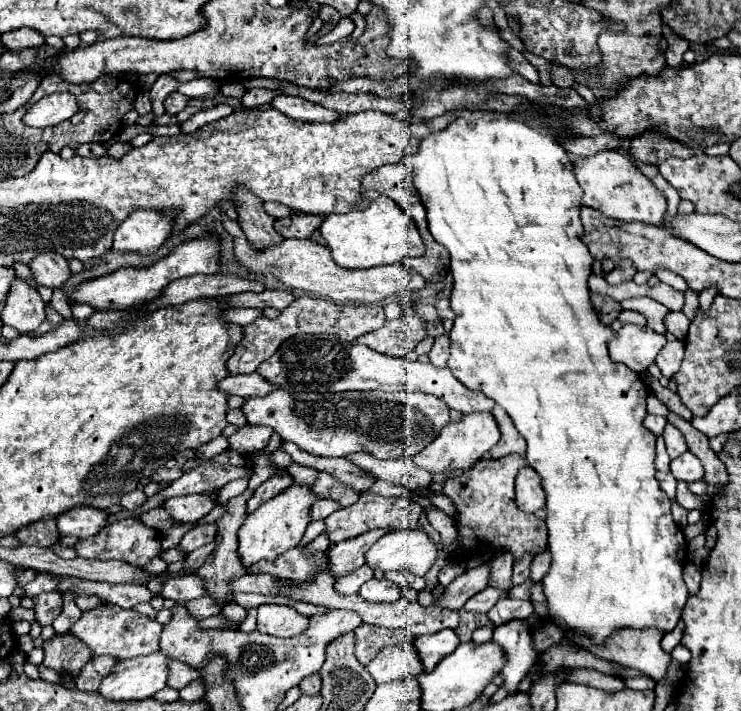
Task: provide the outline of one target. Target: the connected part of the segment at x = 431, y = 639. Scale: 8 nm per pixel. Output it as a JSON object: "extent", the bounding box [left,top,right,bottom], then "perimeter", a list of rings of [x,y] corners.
{"extent":[413,632,459,672],"perimeter":[[[437,632],[437,634],[423,634],[415,636],[413,644],[417,648],[419,660],[427,672],[431,672],[441,658],[451,654],[459,646],[459,638],[455,632]]]}

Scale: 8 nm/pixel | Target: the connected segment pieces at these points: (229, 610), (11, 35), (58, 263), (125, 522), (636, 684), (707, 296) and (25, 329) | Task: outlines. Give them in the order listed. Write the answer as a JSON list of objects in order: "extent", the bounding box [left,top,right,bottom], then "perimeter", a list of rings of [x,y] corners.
[{"extent":[223,602,245,622],"perimeter":[[[231,602],[231,604],[225,604],[225,608],[223,608],[223,614],[229,618],[229,620],[233,620],[233,622],[243,622],[245,620],[245,608],[241,608],[239,604],[235,604],[235,602]]]},{"extent":[1,28,45,50],"perimeter":[[[19,28],[19,30],[11,30],[11,32],[1,34],[1,42],[9,50],[23,50],[23,48],[43,46],[45,38],[41,34],[37,34],[33,28]]]},{"extent":[29,252,71,290],"perimeter":[[[45,252],[43,256],[37,256],[33,264],[29,266],[33,272],[33,278],[39,286],[47,286],[51,290],[63,290],[67,280],[71,278],[69,262],[57,252]]]},{"extent":[75,518,161,566],"perimeter":[[[123,518],[107,524],[101,534],[93,538],[79,540],[75,550],[81,558],[95,558],[95,560],[123,560],[135,566],[147,566],[155,556],[161,552],[161,534],[153,528],[147,528],[139,518]]]},{"extent":[624,676,656,690],"perimeter":[[[647,676],[630,677],[624,680],[627,688],[634,690],[654,690],[656,682]]]},{"extent":[699,288,717,312],"perimeter":[[[707,288],[705,292],[701,292],[701,294],[699,294],[699,308],[701,308],[703,312],[709,312],[715,296],[717,296],[717,288]]]},{"extent":[1,278,45,334],"perimeter":[[[15,278],[1,312],[1,320],[3,324],[15,328],[19,334],[31,334],[45,320],[45,302],[37,294],[37,290]]]}]

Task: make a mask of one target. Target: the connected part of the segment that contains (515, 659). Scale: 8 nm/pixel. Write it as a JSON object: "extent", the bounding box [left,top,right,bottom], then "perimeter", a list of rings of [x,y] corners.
{"extent":[493,620,537,694],"perimeter":[[[519,620],[497,626],[493,632],[493,642],[499,644],[505,654],[505,666],[501,668],[503,688],[507,690],[507,694],[517,694],[521,680],[537,660],[537,654],[531,646],[529,628]]]}

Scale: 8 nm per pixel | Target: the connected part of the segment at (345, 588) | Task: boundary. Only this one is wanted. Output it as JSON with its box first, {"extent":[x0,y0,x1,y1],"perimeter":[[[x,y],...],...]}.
{"extent":[335,566,373,594],"perimeter":[[[361,566],[359,570],[351,572],[349,576],[343,576],[341,580],[335,580],[335,588],[339,594],[357,594],[361,584],[373,578],[373,570],[369,566]]]}

